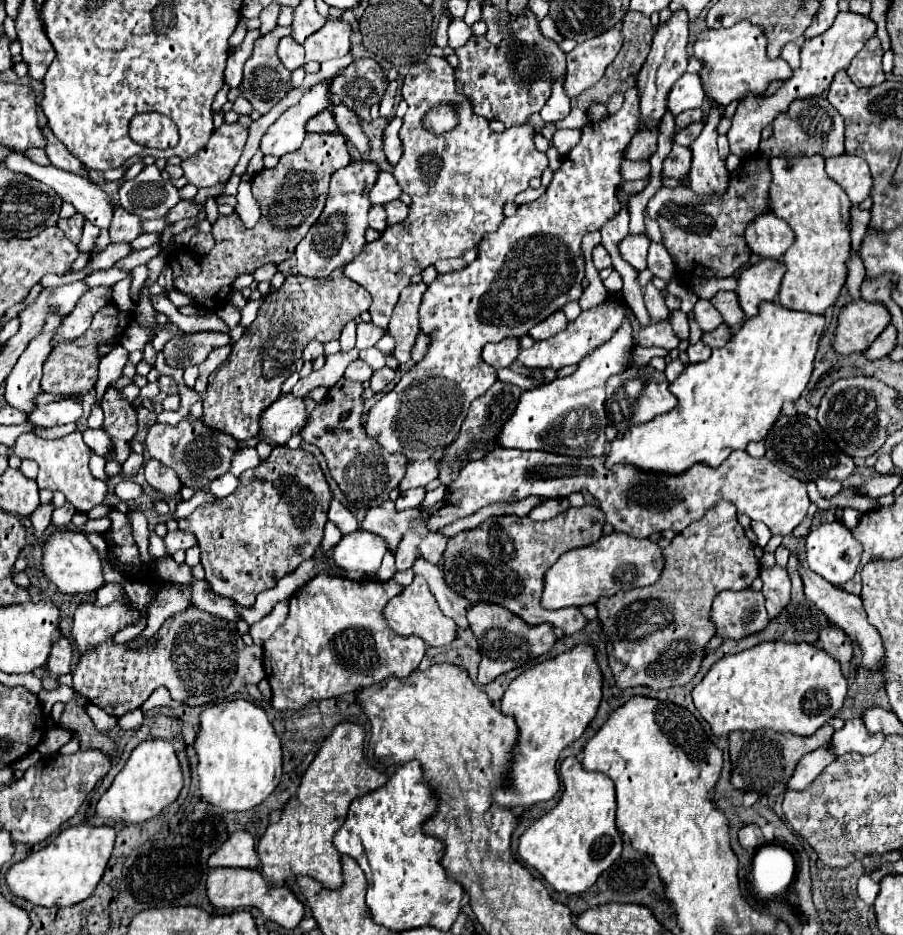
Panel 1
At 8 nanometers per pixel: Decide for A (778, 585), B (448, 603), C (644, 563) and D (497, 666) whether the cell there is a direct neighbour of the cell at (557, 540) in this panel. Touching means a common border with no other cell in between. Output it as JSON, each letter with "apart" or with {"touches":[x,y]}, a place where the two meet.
{"A":"apart","B":{"touches":[451,588]},"C":{"touches":[551,566]},"D":{"touches":[514,614]}}

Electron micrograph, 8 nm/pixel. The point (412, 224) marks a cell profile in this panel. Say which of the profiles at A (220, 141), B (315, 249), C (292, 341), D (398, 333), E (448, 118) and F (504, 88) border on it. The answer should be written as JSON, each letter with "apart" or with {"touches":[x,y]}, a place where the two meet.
{"A":"apart","B":{"touches":[355,256]},"C":{"touches":[360,286]},"D":{"touches":[395,304]},"E":{"touches":[430,109]},"F":{"touches":[466,98]}}

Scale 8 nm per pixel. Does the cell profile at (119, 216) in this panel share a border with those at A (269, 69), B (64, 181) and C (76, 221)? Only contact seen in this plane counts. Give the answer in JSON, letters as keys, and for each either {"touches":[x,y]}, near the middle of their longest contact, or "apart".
{"A":"apart","B":{"touches":[112,217]},"C":"apart"}

